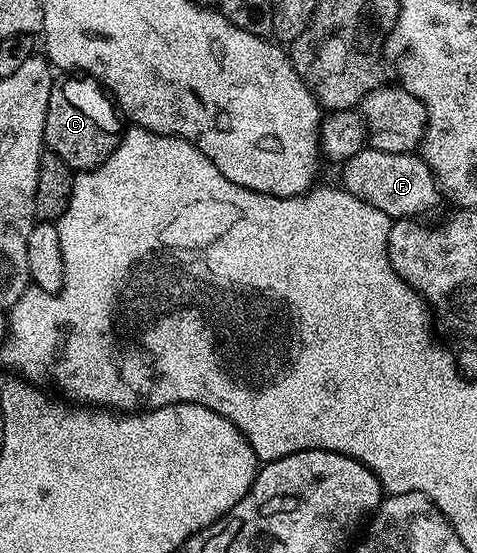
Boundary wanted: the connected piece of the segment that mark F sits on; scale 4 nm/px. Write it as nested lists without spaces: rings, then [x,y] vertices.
[[[365,148],[348,162],[342,163],[341,170],[342,189],[365,200],[365,204],[373,204],[373,208],[381,208],[381,212],[385,212],[392,220],[418,219],[423,216],[419,214],[433,209],[439,202],[441,187],[435,180],[435,173],[429,168],[427,161],[415,152],[398,154]]]

